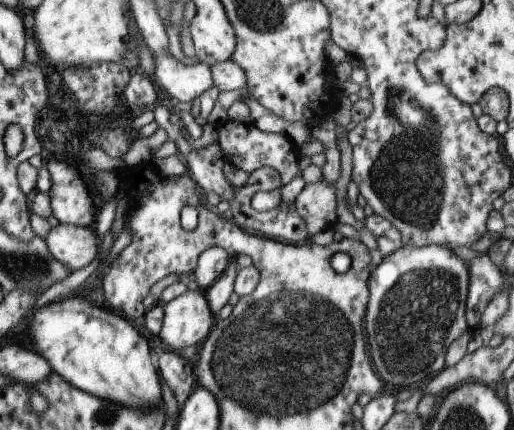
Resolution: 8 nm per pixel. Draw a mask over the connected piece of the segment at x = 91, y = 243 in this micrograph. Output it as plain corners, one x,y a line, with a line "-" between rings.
62,223
48,232
45,243
53,258
72,271
88,266
100,248
95,232
88,227

